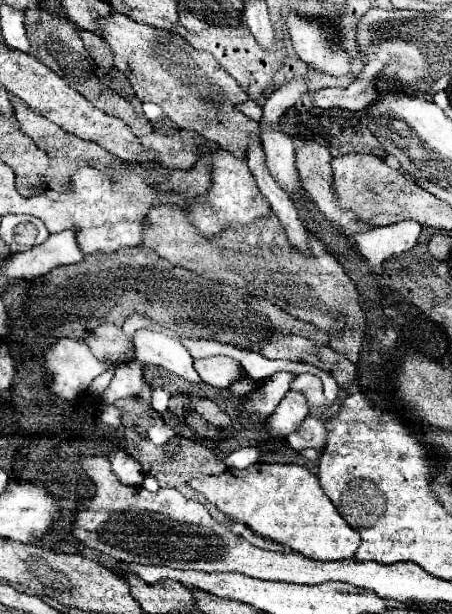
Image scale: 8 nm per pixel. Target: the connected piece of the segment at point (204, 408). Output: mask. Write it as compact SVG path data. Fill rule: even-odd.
M200 399L196 403L196 411L206 419L206 421L212 421L212 425L216 427L228 427L230 425L230 417L210 399Z

